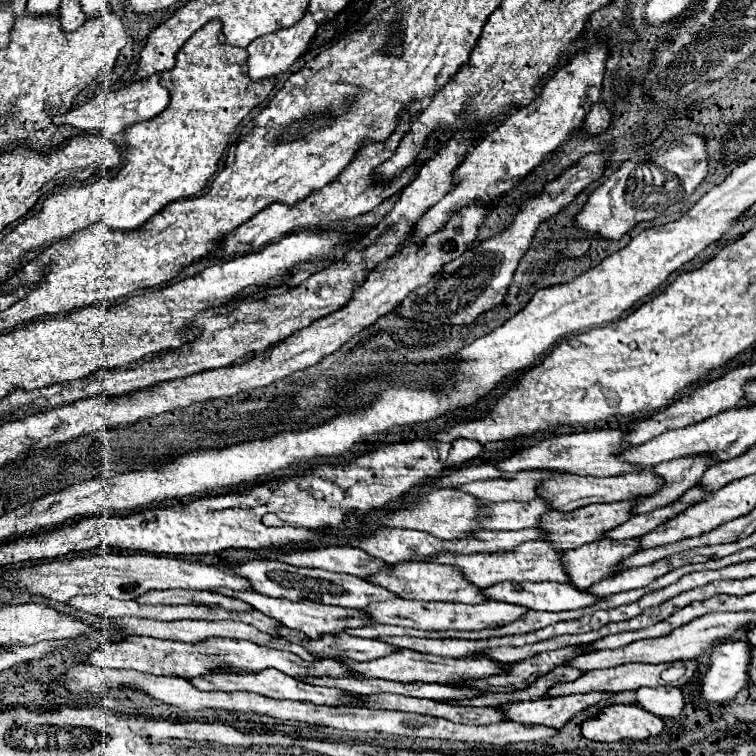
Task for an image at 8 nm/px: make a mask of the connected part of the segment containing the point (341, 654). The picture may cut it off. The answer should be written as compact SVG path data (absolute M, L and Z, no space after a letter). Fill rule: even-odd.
M281 628L279 634L283 638L287 638L287 640L291 640L291 642L301 644L303 648L307 648L313 654L329 654L329 658L331 656L335 656L335 658L349 658L349 660L355 660L355 662L369 662L369 660L383 658L383 656L389 656L395 650L399 650L399 648L395 648L395 646L383 642L383 640L355 638L355 636L349 636L349 634L345 634L345 636L321 636L321 640L309 640L309 636L301 636L301 632L289 632L289 628Z

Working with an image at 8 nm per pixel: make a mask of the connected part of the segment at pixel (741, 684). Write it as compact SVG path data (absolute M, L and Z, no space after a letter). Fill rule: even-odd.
M729 640L725 644L717 644L711 654L711 668L701 680L701 694L709 702L729 702L733 700L747 684L749 684L749 664L751 664L753 646L747 640Z

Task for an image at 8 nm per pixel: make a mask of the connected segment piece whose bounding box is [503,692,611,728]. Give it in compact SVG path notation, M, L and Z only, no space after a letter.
M587 692L587 694L569 694L557 698L541 698L529 702L505 704L503 712L513 722L521 724L543 724L553 728L563 728L579 712L597 704L599 700L609 698L609 692Z

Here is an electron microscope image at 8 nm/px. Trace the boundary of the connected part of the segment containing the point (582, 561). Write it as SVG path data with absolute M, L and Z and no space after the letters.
M599 540L581 548L567 550L563 556L565 570L571 576L571 584L577 588L589 588L601 580L617 576L621 562L639 552L641 540Z

